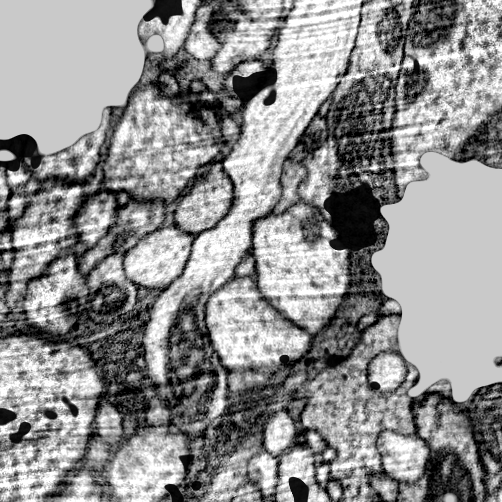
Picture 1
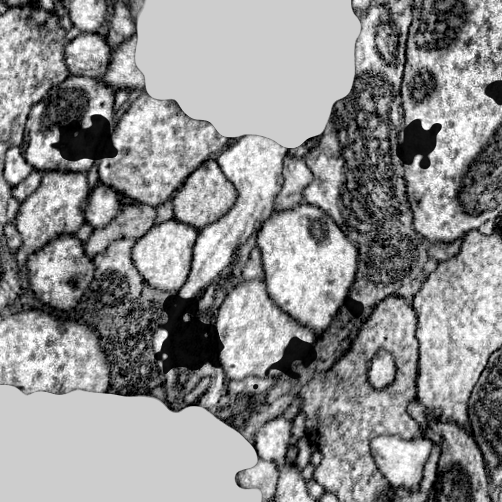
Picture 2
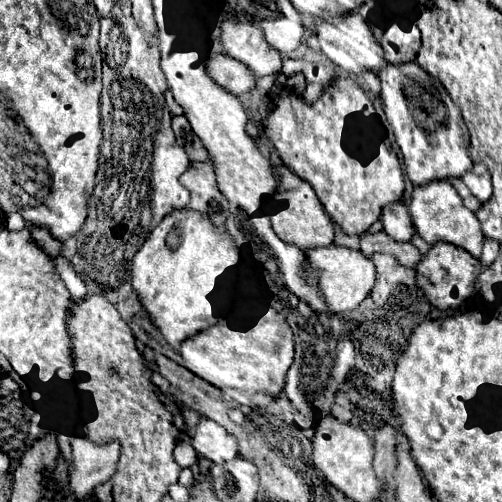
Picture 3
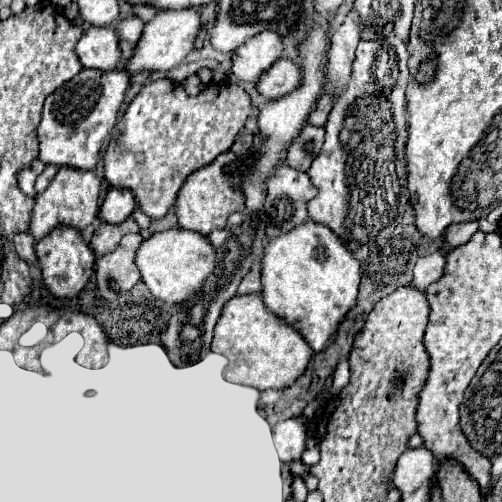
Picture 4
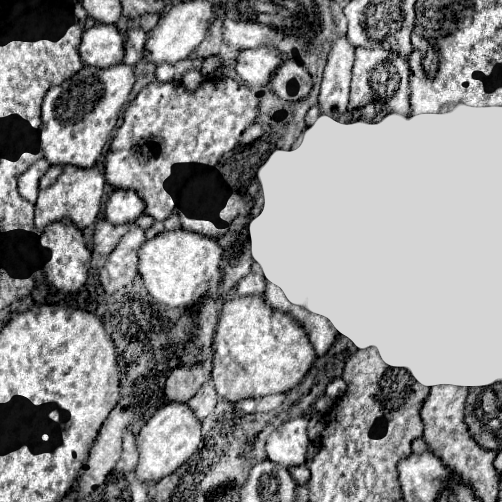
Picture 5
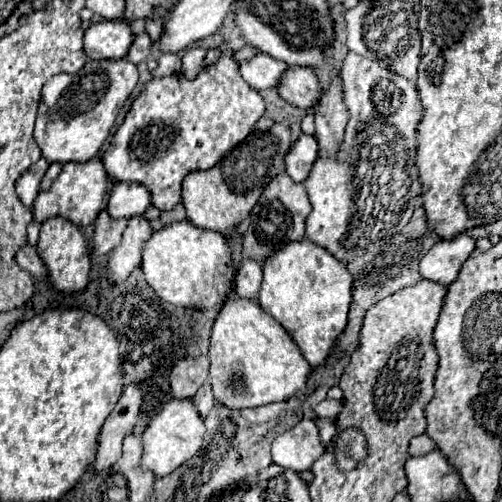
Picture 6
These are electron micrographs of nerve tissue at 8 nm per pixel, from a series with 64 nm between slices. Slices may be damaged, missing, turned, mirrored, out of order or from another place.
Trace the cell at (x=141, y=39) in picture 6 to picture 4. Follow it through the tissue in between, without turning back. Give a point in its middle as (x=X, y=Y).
(x=129, y=33)

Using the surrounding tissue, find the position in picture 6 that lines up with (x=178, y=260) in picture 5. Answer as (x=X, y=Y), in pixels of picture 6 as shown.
(x=180, y=251)

